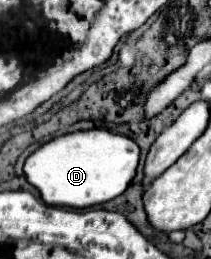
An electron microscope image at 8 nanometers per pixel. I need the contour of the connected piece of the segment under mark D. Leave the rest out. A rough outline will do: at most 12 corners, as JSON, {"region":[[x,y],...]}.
{"region":[[95,128],[25,162],[51,206],[91,208],[135,178],[139,146]]}

